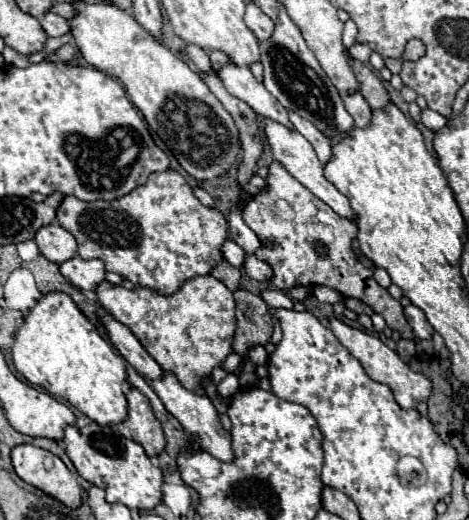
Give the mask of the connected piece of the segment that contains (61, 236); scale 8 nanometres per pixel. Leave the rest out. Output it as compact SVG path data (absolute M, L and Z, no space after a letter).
M58 223L46 225L36 233L40 253L52 263L64 263L76 255L76 239Z

